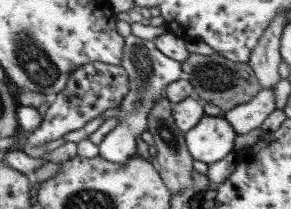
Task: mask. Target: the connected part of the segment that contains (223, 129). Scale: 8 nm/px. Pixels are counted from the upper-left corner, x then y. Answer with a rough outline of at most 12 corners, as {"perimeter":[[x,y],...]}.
{"perimeter":[[224,114],[203,115],[184,133],[195,160],[209,165],[234,151]]}

